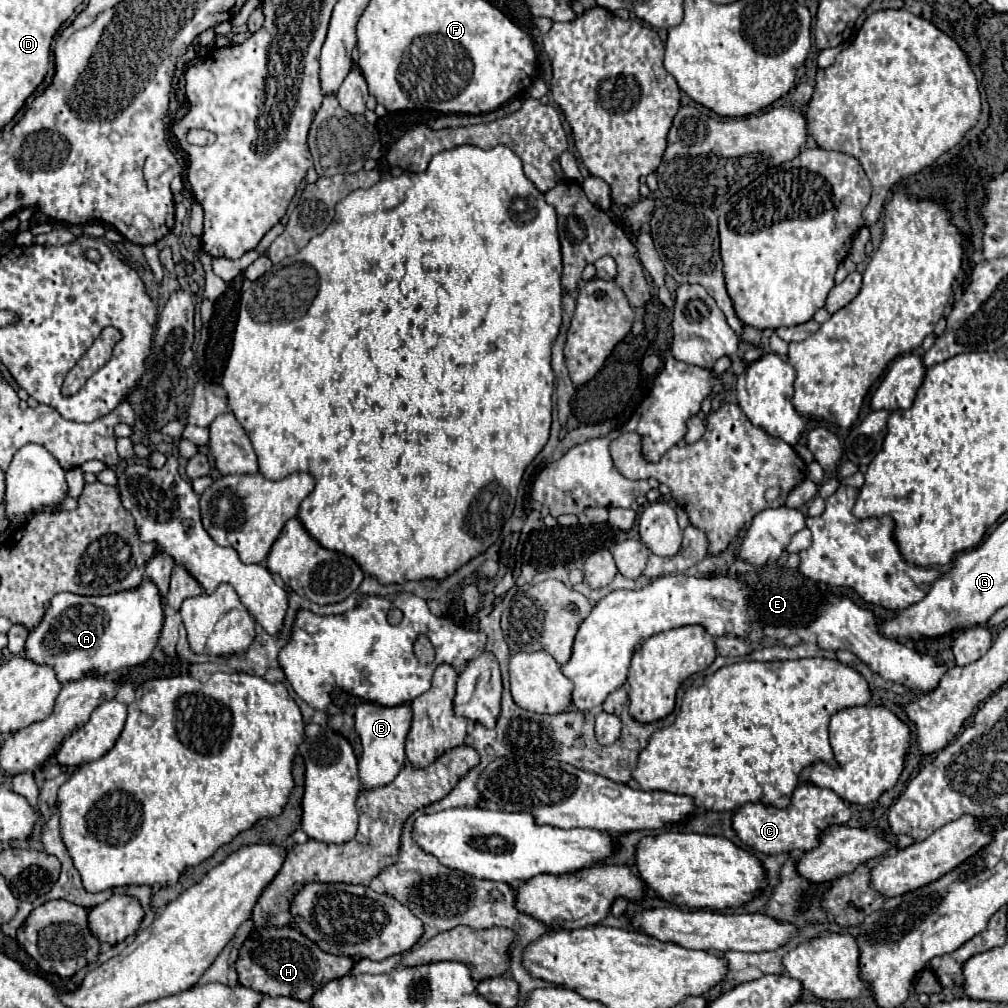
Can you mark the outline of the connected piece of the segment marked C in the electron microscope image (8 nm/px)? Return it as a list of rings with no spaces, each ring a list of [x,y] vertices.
[[[799,784],[793,792],[791,804],[783,810],[765,804],[743,804],[733,814],[733,830],[749,848],[763,854],[783,852],[809,852],[817,846],[817,838],[829,826],[841,826],[851,818],[849,804],[843,802],[833,790],[817,788],[813,784]]]

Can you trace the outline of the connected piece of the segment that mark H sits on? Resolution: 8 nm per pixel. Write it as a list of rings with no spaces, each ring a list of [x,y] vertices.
[[[295,926],[265,928],[259,930],[257,934],[247,936],[235,960],[235,970],[241,986],[251,988],[259,994],[289,996],[297,1000],[309,1000],[313,992],[325,986],[325,982],[347,976],[351,966],[353,966],[353,958],[325,954],[313,942],[309,942]]]

